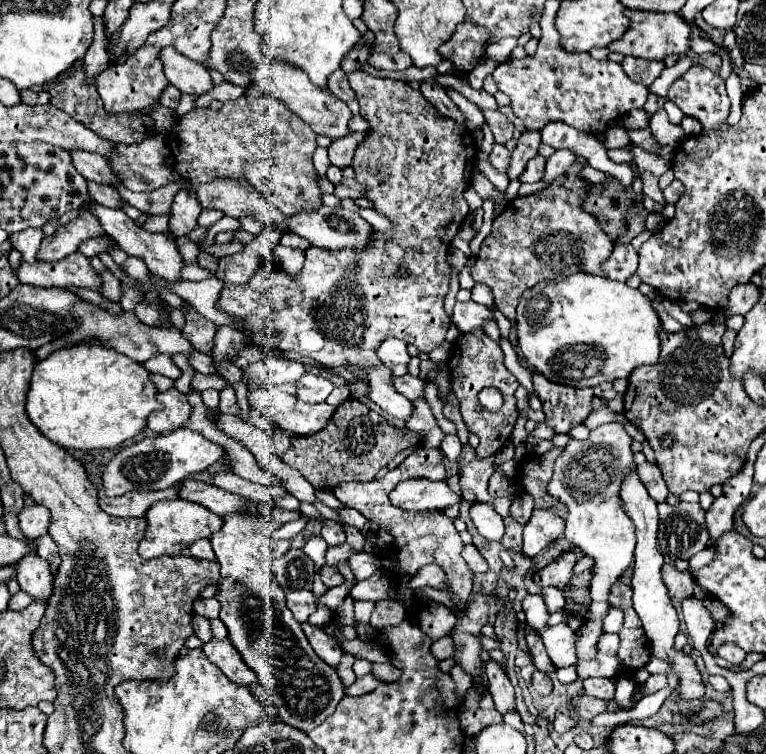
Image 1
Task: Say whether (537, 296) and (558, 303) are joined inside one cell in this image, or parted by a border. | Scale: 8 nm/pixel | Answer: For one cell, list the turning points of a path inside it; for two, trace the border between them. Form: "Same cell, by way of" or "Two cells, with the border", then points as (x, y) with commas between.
Same cell, by way of (538, 318)

